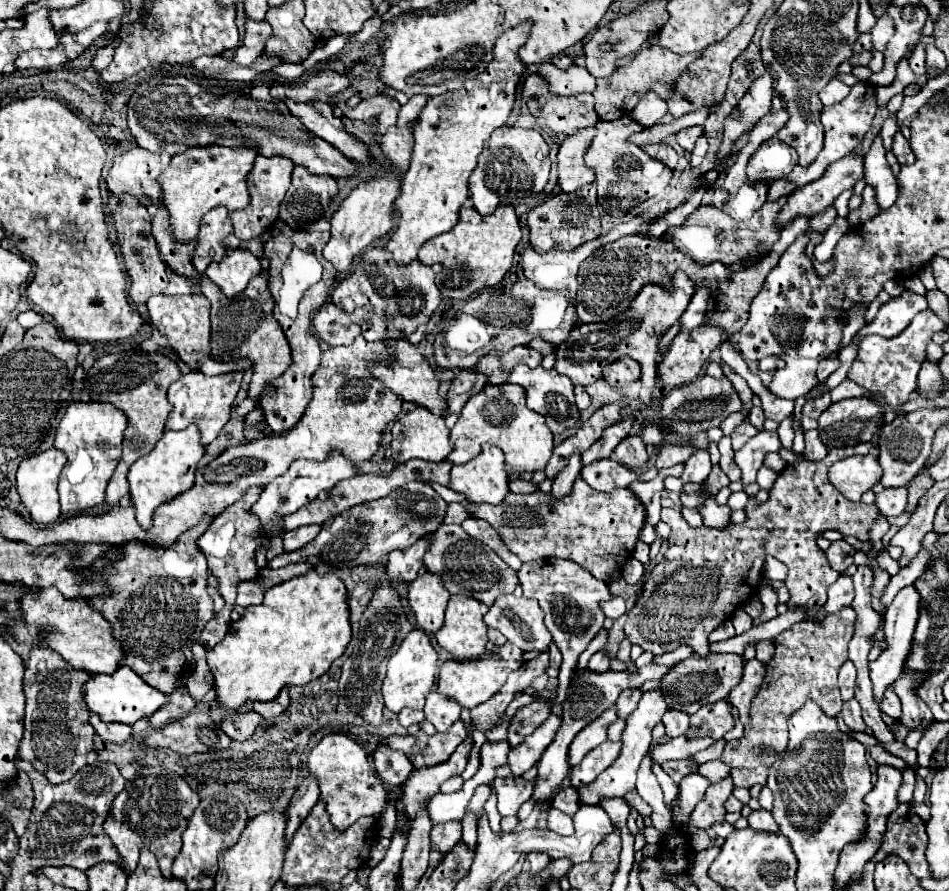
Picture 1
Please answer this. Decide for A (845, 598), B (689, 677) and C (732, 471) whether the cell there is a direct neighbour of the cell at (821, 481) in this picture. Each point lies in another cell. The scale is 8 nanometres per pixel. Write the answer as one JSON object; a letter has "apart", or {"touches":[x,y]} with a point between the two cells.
{"A":{"touches":[826,596]},"B":{"touches":[702,657]},"C":"apart"}

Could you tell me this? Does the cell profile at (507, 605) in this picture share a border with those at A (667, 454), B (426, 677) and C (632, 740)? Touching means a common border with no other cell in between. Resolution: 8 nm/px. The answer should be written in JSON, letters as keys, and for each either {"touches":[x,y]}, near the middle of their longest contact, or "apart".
{"A":"apart","B":"apart","C":"apart"}

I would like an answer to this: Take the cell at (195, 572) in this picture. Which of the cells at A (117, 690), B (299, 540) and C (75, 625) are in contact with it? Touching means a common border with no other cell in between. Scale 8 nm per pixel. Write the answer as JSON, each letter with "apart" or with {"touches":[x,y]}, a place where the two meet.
{"A":{"touches":[147,683]},"B":"apart","C":{"touches":[111,627]}}

